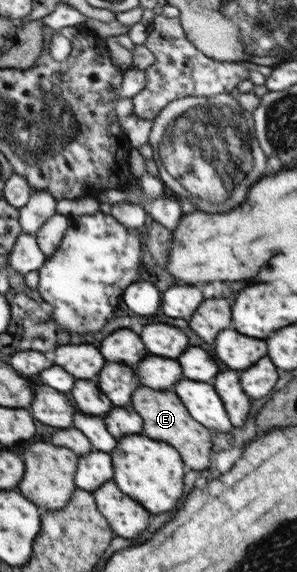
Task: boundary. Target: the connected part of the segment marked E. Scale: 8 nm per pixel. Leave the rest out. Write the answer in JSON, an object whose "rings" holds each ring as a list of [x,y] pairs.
{"rings":[[[140,386],[132,394],[132,408],[144,418],[144,434],[148,438],[162,440],[162,442],[168,442],[170,446],[174,446],[180,452],[182,460],[190,468],[196,468],[196,470],[203,472],[202,468],[210,466],[214,432],[210,434],[208,428],[204,428],[200,422],[196,422],[188,414],[188,410],[184,408],[184,404],[180,402],[180,398],[174,392],[168,392],[168,390],[150,390],[146,386]]]}

